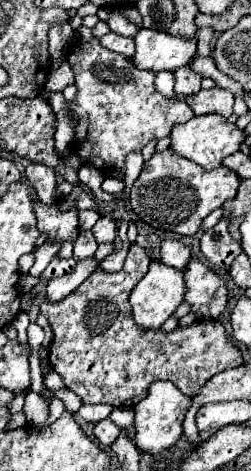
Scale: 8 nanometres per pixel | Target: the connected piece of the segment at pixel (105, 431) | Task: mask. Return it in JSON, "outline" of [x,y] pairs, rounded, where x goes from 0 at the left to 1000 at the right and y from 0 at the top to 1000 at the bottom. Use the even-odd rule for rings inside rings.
{"outline":[[[418,890],[418,894],[378,902],[378,928],[418,949],[442,949],[458,941],[458,932],[474,928],[474,919],[482,919],[482,911],[450,894],[434,894],[434,890]]]}

